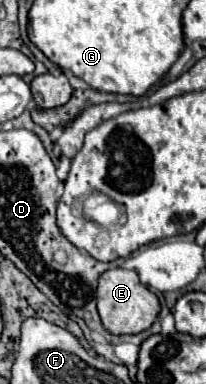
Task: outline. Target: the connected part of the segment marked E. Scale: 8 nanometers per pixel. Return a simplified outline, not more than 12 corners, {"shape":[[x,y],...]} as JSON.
{"shape":[[135,271],[99,277],[97,309],[111,335],[137,335],[159,299]]}

